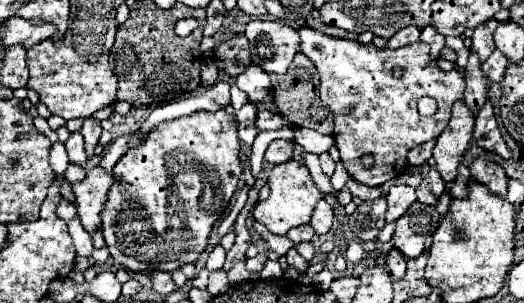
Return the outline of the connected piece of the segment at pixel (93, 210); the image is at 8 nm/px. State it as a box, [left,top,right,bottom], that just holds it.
[72,167,114,233]

